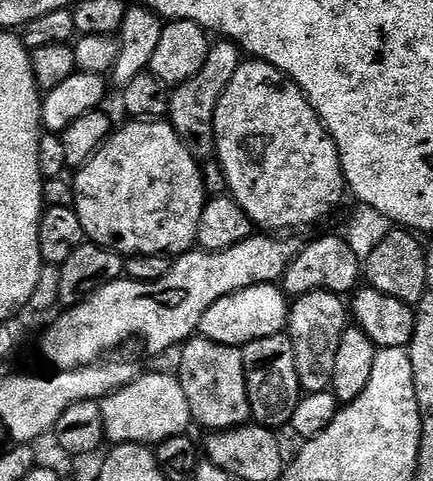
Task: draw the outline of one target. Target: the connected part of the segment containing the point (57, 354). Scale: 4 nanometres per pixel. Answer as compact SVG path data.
M256 233L253 234L251 239L242 241L238 245L234 245L230 249L225 251L201 251L199 249L189 250L187 253L179 256L169 266L166 277L162 277L156 283L139 283L137 279L129 279L127 277L121 277L115 279L112 283L107 283L102 285L102 289L98 289L93 295L89 295L88 298L80 300L80 302L75 303L72 307L61 310L61 315L49 325L44 331L44 336L40 339L40 351L44 354L44 359L49 363L49 368L55 369L57 371L69 371L75 367L85 367L88 363L95 363L97 359L107 356L115 347L120 347L123 343L128 343L131 339L136 339L141 335L144 338L144 343L152 351L168 351L173 347L173 349L179 348L181 344L185 341L193 338L197 334L200 322L202 321L202 313L206 313L206 309L210 309L210 305L214 305L214 301L218 301L222 297L226 297L230 293L235 291L241 291L247 287L253 287L256 283L276 283L277 281L283 280L284 278L284 268L286 266L286 255L279 251L270 240L267 239L267 234Z

